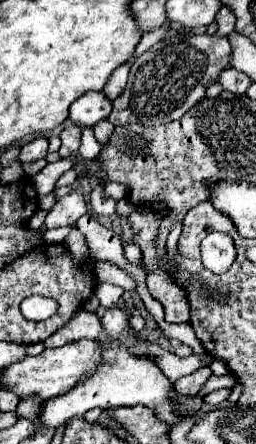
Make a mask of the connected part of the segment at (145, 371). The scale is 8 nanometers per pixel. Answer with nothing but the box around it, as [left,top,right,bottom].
[40,339,180,427]

